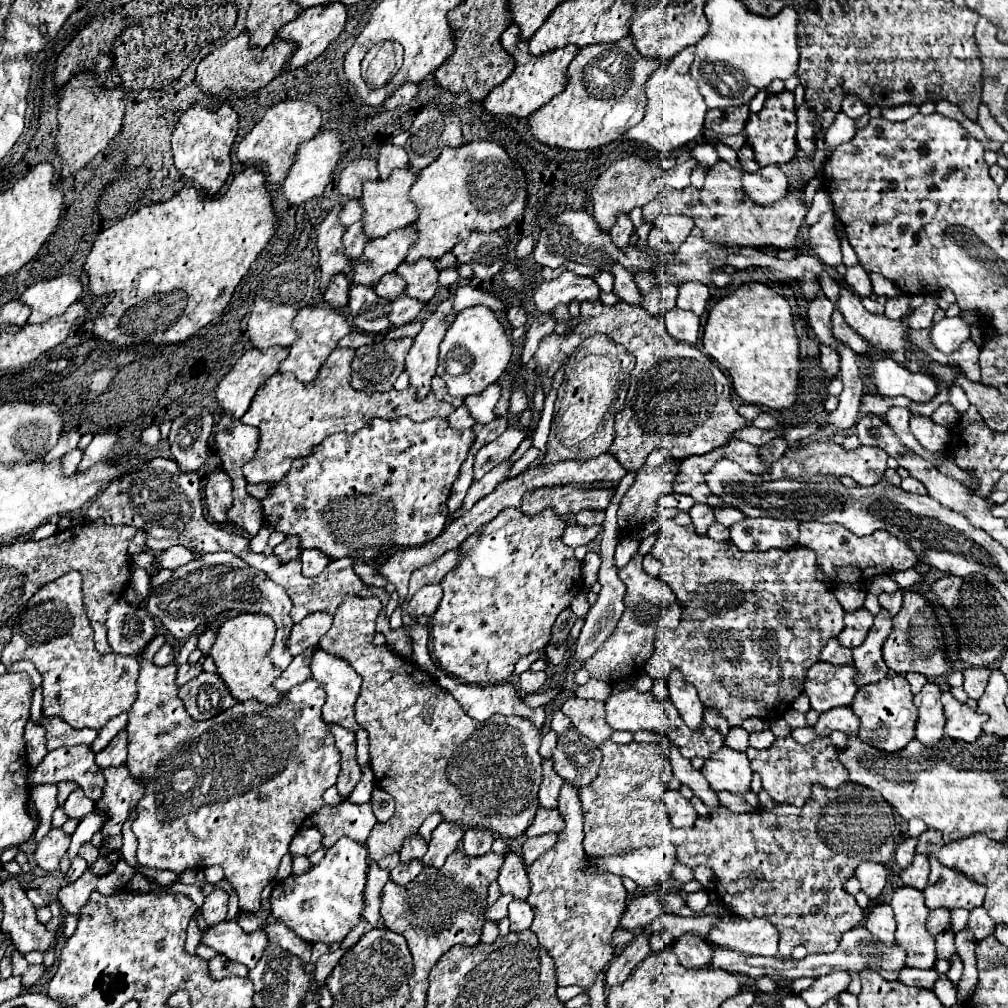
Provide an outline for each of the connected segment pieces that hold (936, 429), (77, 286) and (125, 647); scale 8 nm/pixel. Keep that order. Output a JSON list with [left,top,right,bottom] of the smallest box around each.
[[910,414,950,452],[20,276,82,324],[106,600,156,656]]

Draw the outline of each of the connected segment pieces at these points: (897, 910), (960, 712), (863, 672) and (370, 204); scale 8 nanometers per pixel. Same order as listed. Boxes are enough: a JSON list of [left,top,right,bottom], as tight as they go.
[[890,886,936,970],[940,692,984,742],[854,608,892,686],[358,168,416,240]]

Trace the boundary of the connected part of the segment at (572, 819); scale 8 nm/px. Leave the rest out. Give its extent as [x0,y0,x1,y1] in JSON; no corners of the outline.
[528,782,626,986]

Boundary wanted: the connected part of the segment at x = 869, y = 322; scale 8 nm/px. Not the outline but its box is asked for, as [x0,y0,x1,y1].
[836,286,906,366]

